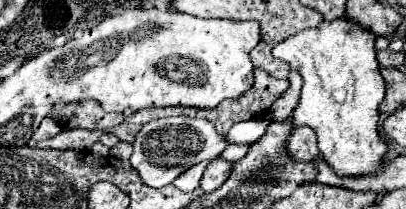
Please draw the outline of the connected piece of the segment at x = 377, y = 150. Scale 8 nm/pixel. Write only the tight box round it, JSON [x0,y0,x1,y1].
[272,16,388,176]

